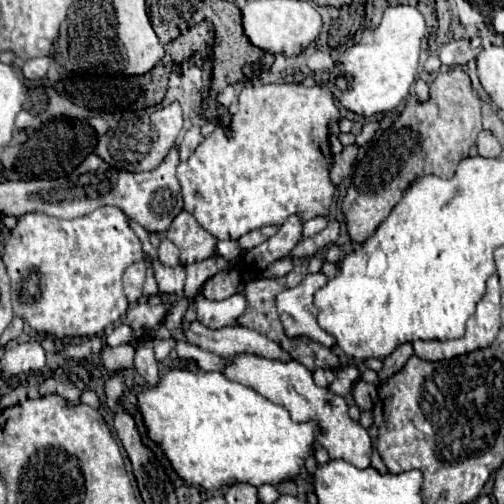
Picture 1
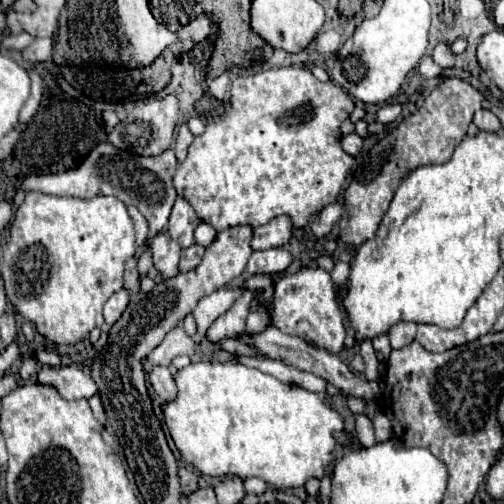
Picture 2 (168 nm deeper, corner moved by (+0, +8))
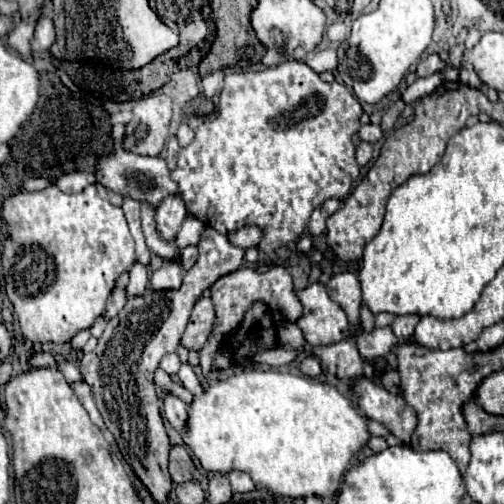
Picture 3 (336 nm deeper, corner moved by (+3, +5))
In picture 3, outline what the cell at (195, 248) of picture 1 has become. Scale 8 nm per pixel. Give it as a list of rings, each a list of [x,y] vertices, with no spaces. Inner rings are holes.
[[[168,195],[158,207],[156,207],[156,225],[160,229],[160,237],[166,241],[174,241],[182,221],[186,219],[186,205],[180,195]]]

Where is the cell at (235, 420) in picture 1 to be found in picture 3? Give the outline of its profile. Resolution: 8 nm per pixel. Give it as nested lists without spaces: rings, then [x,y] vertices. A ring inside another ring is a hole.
[[[244,369],[240,371],[238,375],[232,375],[228,379],[210,379],[210,381],[204,381],[202,383],[202,389],[204,393],[202,395],[196,395],[190,403],[190,415],[188,415],[188,421],[186,421],[186,427],[182,431],[182,439],[184,443],[192,449],[192,453],[198,457],[198,461],[202,463],[202,467],[206,471],[212,471],[212,473],[220,473],[220,475],[226,475],[234,469],[238,471],[244,471],[252,477],[252,481],[258,485],[258,487],[266,487],[270,489],[272,493],[276,495],[282,495],[282,497],[308,497],[308,495],[318,495],[318,497],[332,497],[338,493],[340,489],[340,481],[342,481],[342,475],[346,473],[346,469],[350,467],[350,459],[352,455],[362,447],[366,445],[370,433],[366,429],[366,417],[352,405],[352,401],[348,397],[344,397],[342,393],[338,393],[336,387],[328,385],[328,383],[322,383],[318,379],[310,379],[310,377],[304,377],[304,375],[290,375],[290,373],[280,373],[280,371],[260,371],[260,369]]]

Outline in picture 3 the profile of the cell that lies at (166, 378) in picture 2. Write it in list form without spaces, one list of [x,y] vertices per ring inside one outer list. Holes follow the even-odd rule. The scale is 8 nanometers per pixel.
[[[164,393],[164,413],[176,431],[182,431],[188,419],[188,405],[172,393]]]

